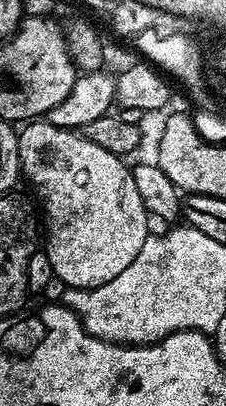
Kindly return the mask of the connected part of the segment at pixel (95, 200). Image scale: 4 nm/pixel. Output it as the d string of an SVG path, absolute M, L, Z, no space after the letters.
M35 118L21 125L18 132L18 166L21 175L25 179L27 176L34 183L34 188L38 191L39 198L42 199L40 212L44 217L44 250L48 254L48 262L52 262L55 276L62 278L67 288L95 288L104 286L104 282L112 282L112 278L116 278L116 274L121 274L128 266L132 266L132 258L136 258L136 254L140 254L140 246L144 246L144 242L152 235L151 217L144 210L144 202L140 198L140 193L136 191L136 178L131 165L129 163L126 165L126 163L127 161L123 157L104 150L104 146L96 146L96 142L88 142L88 138L84 138L81 131L61 128L42 118Z

